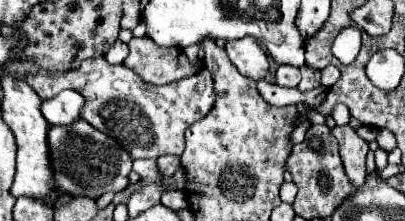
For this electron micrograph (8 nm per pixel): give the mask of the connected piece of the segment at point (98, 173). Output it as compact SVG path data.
M79 121L75 127L51 127L49 143L51 157L55 159L55 183L59 183L63 191L99 199L103 193L119 193L129 185L131 159L121 157L119 143L91 127L87 121Z

